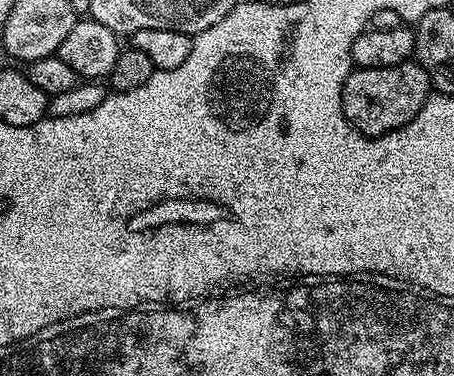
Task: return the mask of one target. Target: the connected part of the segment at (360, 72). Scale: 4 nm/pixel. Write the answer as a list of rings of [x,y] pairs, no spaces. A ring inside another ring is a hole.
[[[416,61],[391,65],[383,69],[358,67],[346,74],[343,83],[343,113],[362,135],[390,135],[405,127],[429,100],[431,84],[427,73]]]

